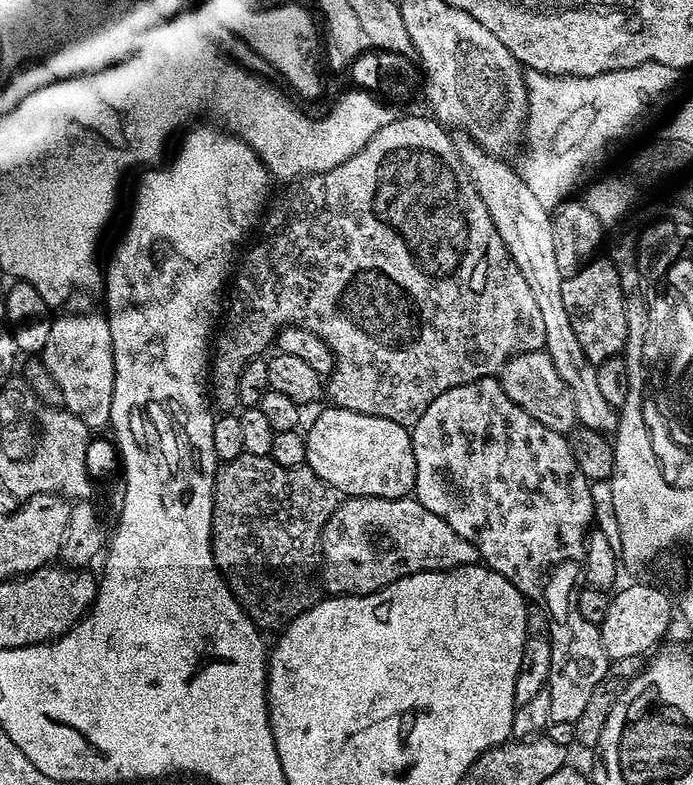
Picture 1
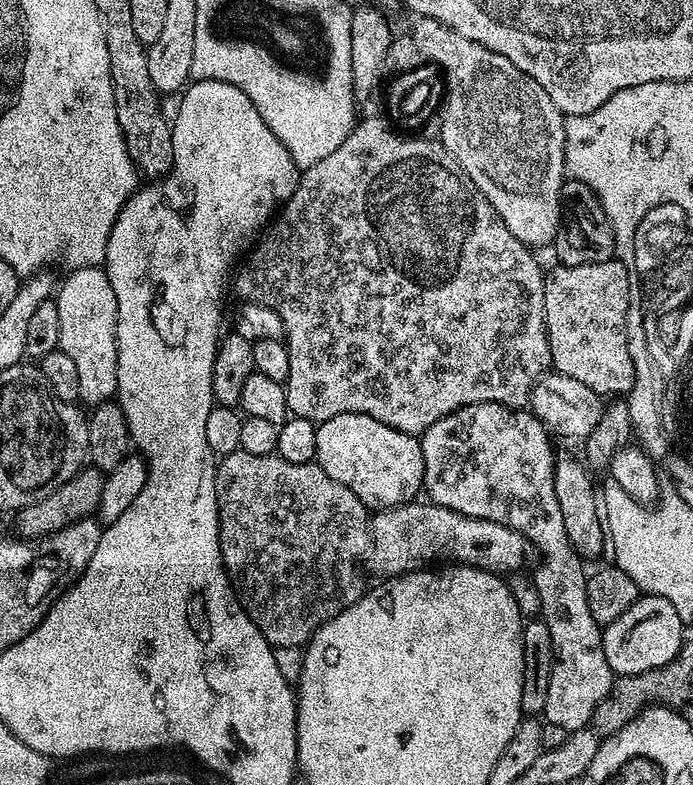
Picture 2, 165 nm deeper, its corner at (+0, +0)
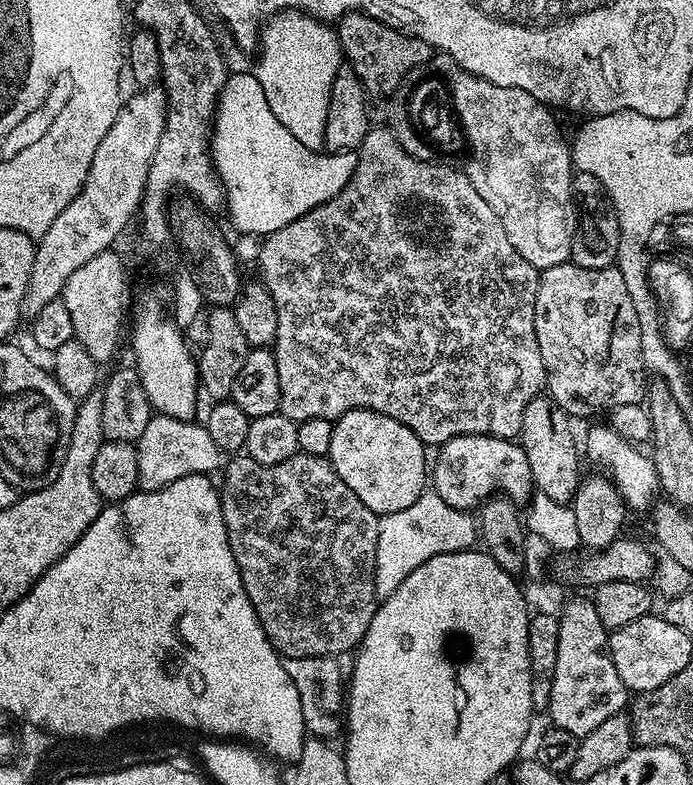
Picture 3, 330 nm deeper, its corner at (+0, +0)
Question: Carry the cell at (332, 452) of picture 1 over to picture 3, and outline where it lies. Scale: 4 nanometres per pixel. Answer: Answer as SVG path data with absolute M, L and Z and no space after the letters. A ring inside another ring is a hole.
M355 408L333 423L327 459L332 461L338 478L342 478L342 482L346 482L346 486L350 486L350 490L354 490L354 494L358 494L358 498L362 498L362 502L366 502L372 512L383 514L414 506L414 502L418 502L420 495L426 491L430 464L429 461L424 461L424 452L424 443L416 437L414 430L402 426L402 422L377 412L370 412L367 408Z

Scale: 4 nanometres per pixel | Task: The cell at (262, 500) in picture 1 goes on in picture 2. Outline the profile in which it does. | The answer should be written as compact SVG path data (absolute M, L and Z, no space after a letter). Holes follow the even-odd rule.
M232 452L229 456L219 457L216 465L216 501L218 502L218 514L220 515L220 553L224 569L228 571L228 577L232 580L232 589L240 600L240 605L246 610L246 614L262 630L264 637L268 639L273 648L290 647L303 649L312 635L320 629L330 618L342 614L354 602L358 602L366 591L364 576L360 573L360 559L369 555L372 546L372 525L370 523L370 509L362 503L342 482L334 482L326 470L322 470L319 464L299 464L298 462L286 462L275 454L259 456L258 454L246 454L245 452Z

